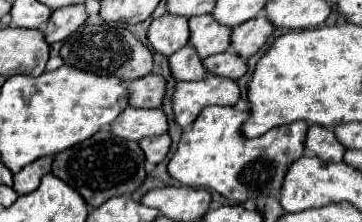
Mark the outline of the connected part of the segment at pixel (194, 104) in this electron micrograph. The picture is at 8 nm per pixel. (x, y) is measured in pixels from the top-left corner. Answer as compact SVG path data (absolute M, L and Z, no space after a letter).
M206 75L200 81L182 81L174 91L176 123L188 129L198 113L208 105L236 105L240 99L240 87L234 79Z

